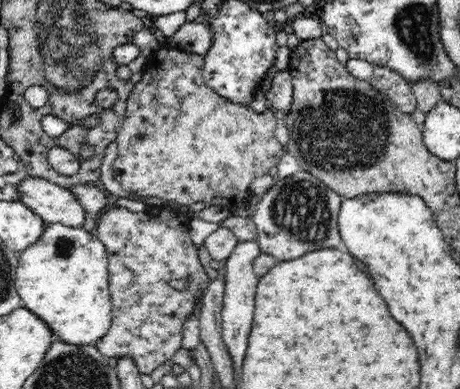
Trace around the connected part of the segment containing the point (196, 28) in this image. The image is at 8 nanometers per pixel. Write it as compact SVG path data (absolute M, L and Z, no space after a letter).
M196 20L183 24L170 40L173 46L180 50L196 55L205 55L212 48L214 35L212 35L212 27L208 23Z

